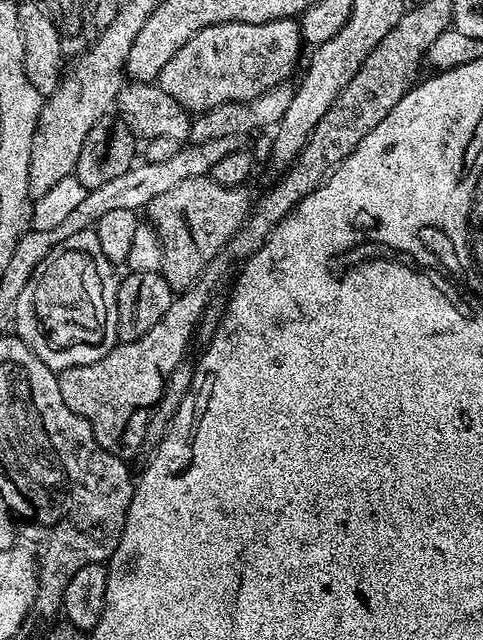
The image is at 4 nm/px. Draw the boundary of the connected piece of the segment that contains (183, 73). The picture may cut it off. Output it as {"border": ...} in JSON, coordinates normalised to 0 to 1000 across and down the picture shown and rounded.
{"border":[[[609,30],[547,38],[443,38],[395,56],[342,97],[325,130],[389,175],[431,175],[441,166],[522,156],[565,134],[600,127],[625,75],[631,64]]]}

